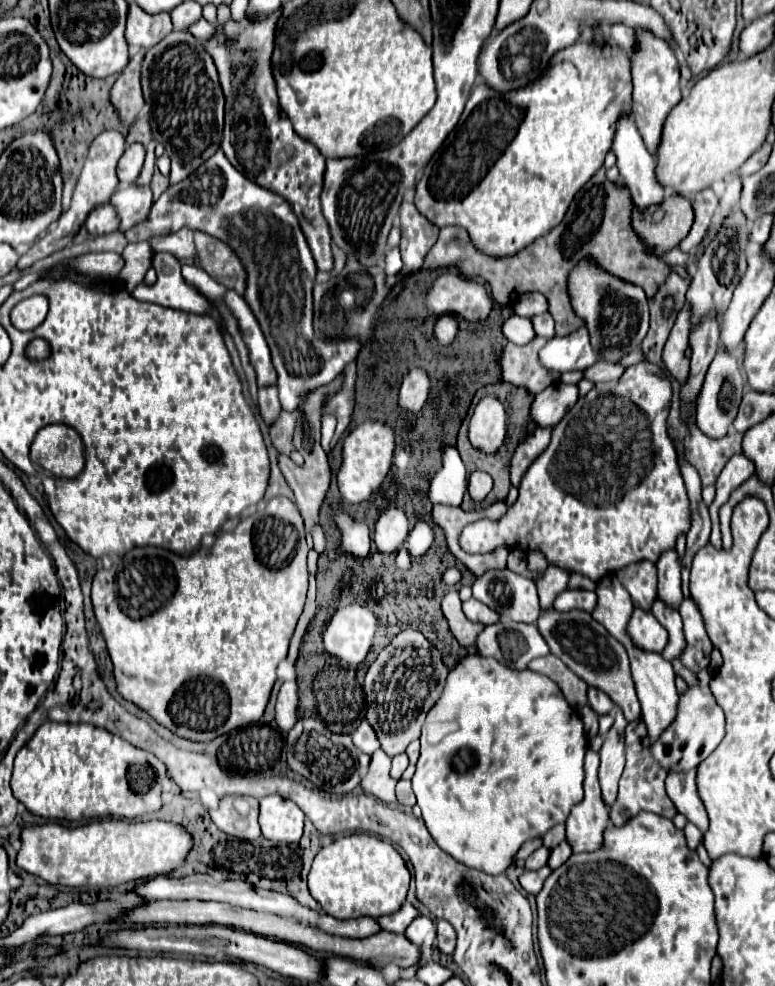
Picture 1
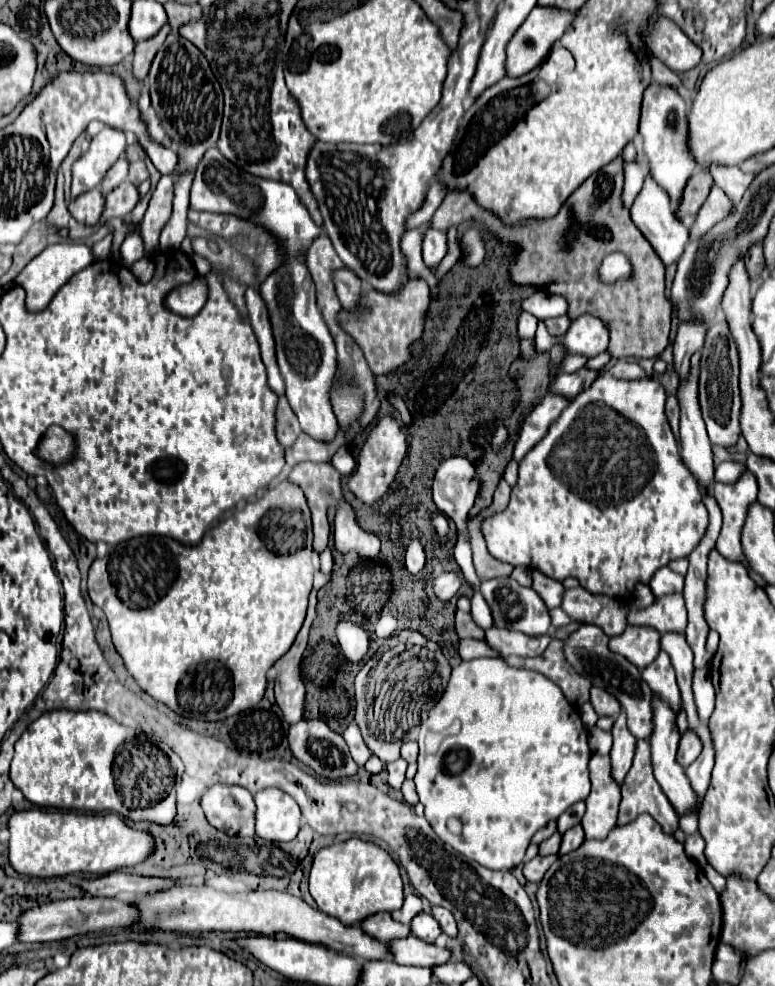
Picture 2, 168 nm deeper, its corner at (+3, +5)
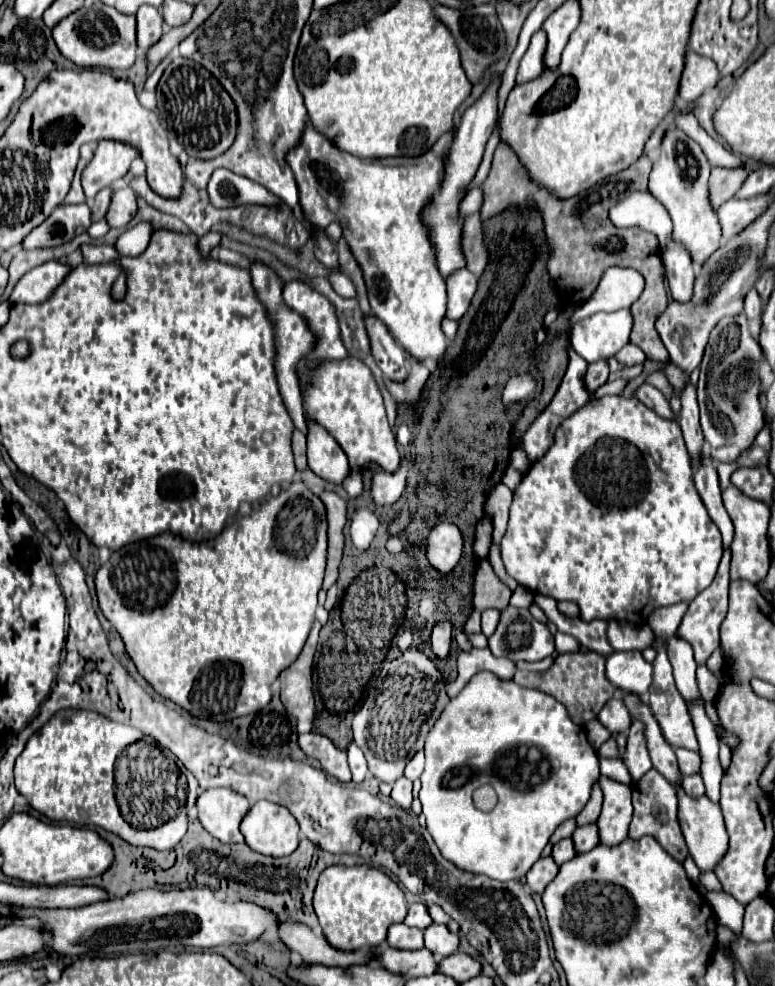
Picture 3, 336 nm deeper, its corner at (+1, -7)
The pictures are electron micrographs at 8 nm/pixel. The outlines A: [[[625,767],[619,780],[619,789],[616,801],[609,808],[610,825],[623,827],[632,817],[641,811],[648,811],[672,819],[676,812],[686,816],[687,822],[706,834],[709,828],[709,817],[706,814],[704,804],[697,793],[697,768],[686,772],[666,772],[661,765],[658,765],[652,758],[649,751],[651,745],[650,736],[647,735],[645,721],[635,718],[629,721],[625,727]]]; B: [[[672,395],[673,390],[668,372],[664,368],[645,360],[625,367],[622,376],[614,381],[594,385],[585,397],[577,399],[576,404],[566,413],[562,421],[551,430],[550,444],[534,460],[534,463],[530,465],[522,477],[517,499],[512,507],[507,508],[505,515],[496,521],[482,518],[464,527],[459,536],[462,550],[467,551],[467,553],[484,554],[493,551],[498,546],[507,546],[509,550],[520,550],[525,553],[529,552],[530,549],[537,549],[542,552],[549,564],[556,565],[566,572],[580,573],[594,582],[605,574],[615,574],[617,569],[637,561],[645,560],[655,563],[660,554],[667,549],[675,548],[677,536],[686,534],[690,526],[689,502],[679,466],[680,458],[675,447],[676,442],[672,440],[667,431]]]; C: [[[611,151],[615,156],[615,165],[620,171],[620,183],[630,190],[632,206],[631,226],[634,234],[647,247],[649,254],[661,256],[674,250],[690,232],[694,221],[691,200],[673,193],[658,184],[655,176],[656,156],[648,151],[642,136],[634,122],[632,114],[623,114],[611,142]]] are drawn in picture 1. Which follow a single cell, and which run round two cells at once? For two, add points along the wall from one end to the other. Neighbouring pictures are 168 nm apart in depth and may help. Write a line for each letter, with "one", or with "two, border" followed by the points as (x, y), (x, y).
A: two, border (667, 772), (664, 780), (664, 790), (677, 811)
B: one
C: two, border (666, 193), (656, 204), (649, 204), (643, 208), (640, 208), (635, 203), (633, 204)

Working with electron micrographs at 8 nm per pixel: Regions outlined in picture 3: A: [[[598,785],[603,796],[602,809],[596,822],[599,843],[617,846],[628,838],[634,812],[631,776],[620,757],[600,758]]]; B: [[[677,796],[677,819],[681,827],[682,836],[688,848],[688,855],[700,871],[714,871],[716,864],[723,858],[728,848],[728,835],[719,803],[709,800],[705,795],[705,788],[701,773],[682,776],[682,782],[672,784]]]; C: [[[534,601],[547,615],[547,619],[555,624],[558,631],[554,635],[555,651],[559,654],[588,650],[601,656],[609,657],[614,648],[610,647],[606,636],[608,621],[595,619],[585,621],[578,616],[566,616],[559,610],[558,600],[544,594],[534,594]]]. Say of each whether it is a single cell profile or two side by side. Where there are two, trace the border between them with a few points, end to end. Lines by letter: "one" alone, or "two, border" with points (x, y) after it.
A: two, border (600, 775), (606, 775), (630, 785)
B: two, border (680, 783), (680, 786), (690, 795), (695, 797), (701, 794), (704, 795)
C: two, border (558, 631), (570, 633), (582, 648)

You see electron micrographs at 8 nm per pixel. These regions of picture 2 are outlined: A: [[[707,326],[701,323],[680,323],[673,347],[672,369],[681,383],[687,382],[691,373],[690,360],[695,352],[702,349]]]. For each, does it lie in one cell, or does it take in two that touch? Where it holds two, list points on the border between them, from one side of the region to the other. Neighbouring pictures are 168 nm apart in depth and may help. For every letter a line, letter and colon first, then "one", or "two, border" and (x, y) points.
A: one

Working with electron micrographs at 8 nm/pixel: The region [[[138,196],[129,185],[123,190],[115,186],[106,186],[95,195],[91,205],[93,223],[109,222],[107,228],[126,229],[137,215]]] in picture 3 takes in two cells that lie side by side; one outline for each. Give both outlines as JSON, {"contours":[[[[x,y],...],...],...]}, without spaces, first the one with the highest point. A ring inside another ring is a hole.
{"contours":[[[[106,186],[95,195],[95,199],[91,205],[93,223],[101,223],[104,216],[107,215],[111,198],[113,197],[115,186]]],[[[125,185],[123,190],[115,187],[111,205],[109,206],[107,215],[104,216],[104,222],[109,222],[107,228],[126,229],[126,226],[137,215],[137,199],[138,196],[129,185]]]]}

